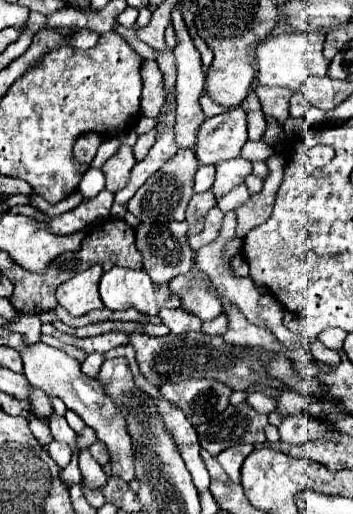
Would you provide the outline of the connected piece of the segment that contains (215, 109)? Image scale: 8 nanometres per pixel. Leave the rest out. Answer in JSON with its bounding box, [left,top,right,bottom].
[200,91,226,117]

